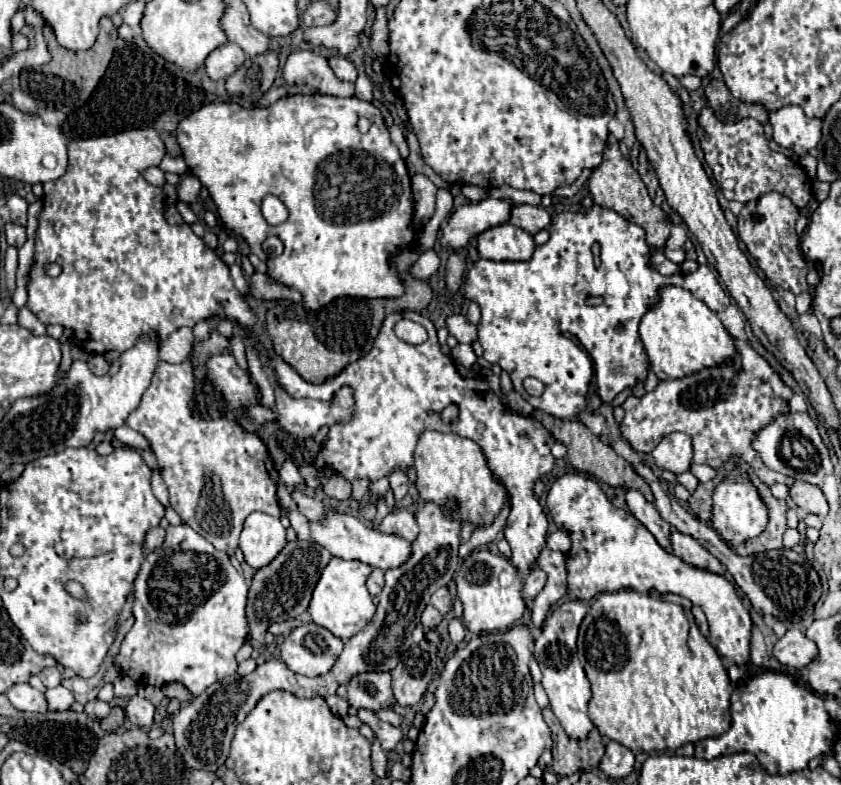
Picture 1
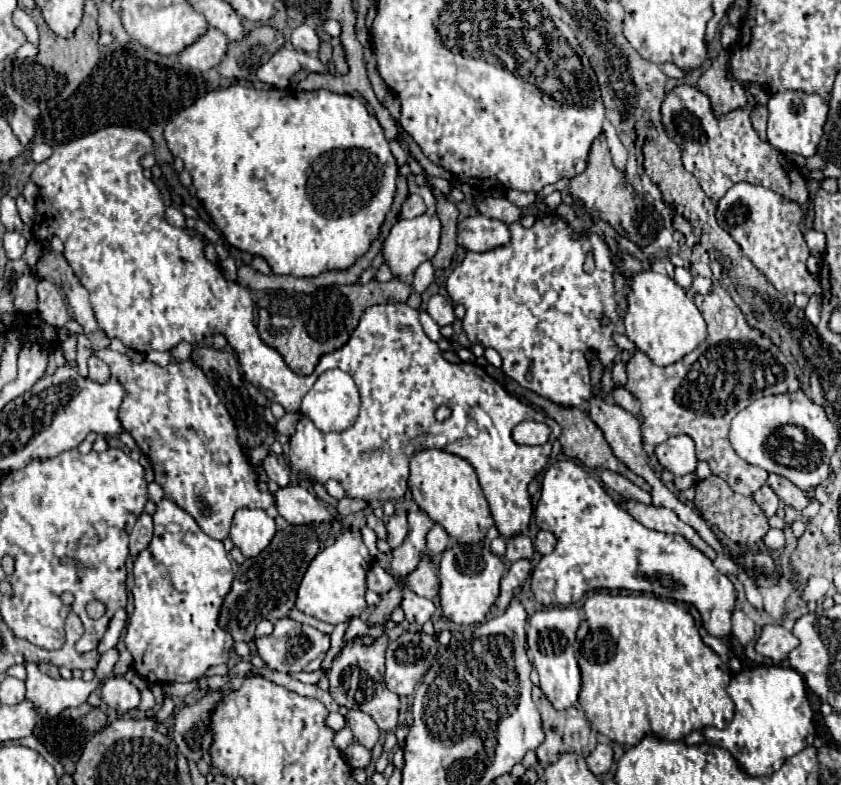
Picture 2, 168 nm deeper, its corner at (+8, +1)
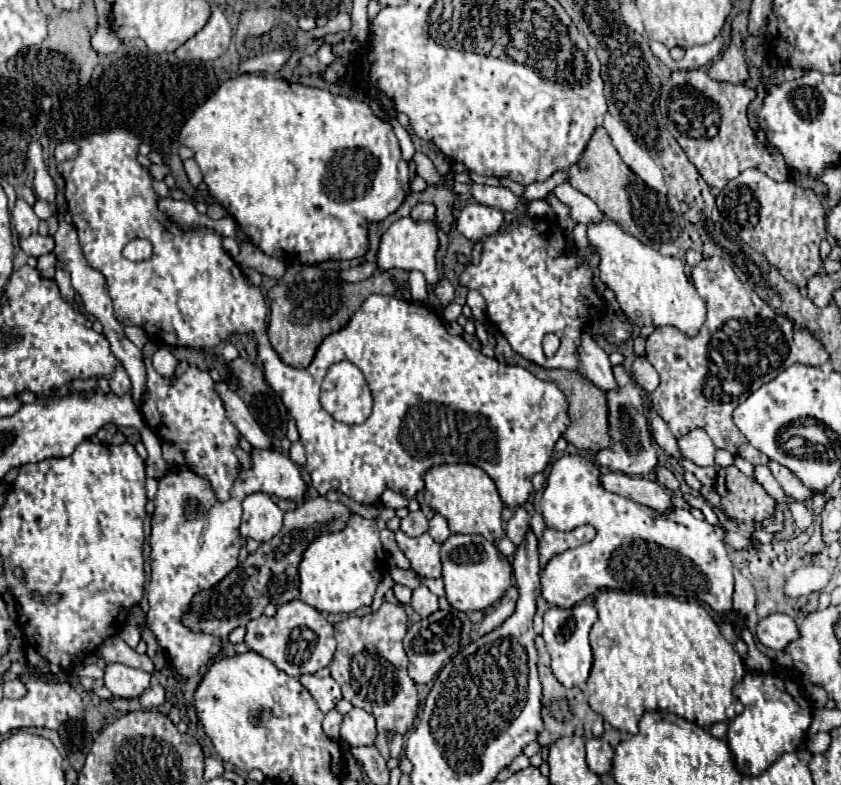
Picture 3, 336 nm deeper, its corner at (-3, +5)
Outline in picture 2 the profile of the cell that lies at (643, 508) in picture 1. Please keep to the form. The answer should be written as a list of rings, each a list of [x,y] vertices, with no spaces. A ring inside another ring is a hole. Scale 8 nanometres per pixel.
[[[602,471],[600,479],[602,479],[602,483],[606,487],[610,487],[612,491],[616,491],[624,503],[628,503],[628,499],[636,499],[638,503],[652,505],[650,493],[648,491],[642,491],[640,487],[636,487],[634,483],[630,483],[626,477],[622,477],[622,475],[614,473],[614,471]]]

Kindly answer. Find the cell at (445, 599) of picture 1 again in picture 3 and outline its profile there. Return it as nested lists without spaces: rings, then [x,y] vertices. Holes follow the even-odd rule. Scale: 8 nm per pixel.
[[[403,531],[395,533],[399,549],[409,559],[413,571],[423,577],[441,577],[441,561],[439,561],[439,543],[433,541],[429,533],[421,537],[407,537]]]

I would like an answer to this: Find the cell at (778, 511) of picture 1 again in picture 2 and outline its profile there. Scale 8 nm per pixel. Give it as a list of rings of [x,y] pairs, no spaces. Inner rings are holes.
[[[708,477],[704,481],[696,483],[696,497],[694,497],[694,507],[698,513],[712,525],[716,527],[726,539],[730,539],[736,545],[744,547],[754,547],[762,543],[764,535],[768,533],[768,517],[764,511],[758,507],[758,503],[752,497],[744,497],[736,491],[732,491],[724,479],[720,477]]]

